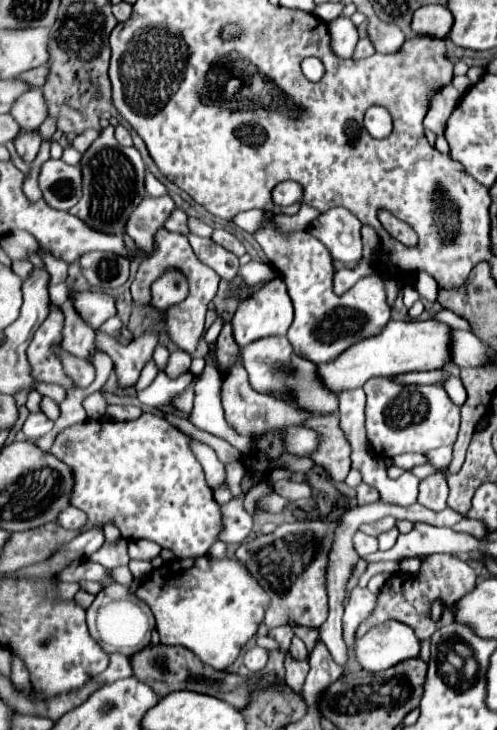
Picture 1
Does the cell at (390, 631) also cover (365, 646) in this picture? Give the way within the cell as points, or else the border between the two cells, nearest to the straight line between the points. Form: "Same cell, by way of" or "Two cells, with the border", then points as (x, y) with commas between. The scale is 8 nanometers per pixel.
Same cell, by way of (379, 637)

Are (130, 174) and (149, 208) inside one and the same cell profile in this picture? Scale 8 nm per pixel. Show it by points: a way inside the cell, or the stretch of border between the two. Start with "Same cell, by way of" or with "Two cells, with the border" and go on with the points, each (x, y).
Two cells, with the border (125, 233), (127, 220), (130, 218), (130, 215), (132, 215), (132, 213), (138, 208), (138, 205), (142, 202), (142, 199), (146, 198), (147, 196)

